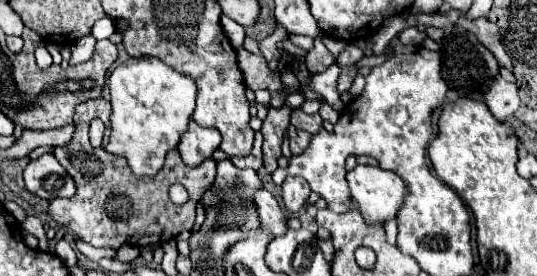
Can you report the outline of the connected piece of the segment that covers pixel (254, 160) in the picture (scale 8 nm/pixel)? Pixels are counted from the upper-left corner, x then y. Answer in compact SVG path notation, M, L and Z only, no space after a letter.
M255 133L255 145L251 149L251 153L247 157L231 157L231 161L237 167L251 167L251 169L259 169L263 165L263 155L261 155L261 143L263 143L263 135Z

